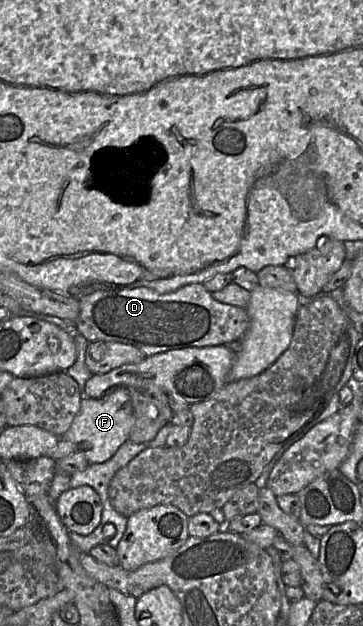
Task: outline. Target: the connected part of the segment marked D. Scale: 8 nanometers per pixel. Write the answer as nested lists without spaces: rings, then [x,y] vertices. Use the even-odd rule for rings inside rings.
[[[201,283],[188,284],[165,294],[144,286],[98,290],[80,298],[79,304],[80,313],[75,321],[75,328],[89,342],[112,341],[128,344],[139,349],[146,357],[171,350],[220,346],[240,340],[250,323],[245,308],[217,301]]]

